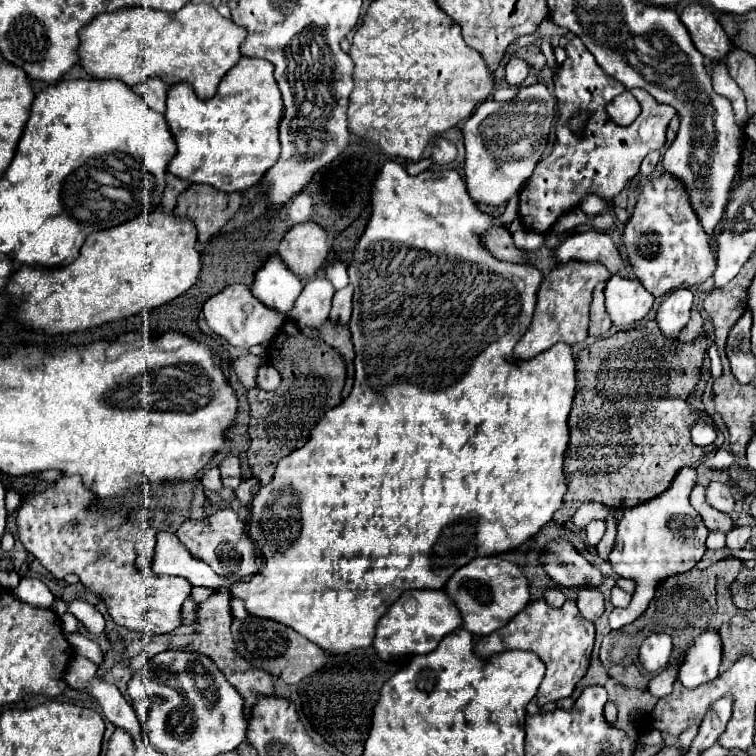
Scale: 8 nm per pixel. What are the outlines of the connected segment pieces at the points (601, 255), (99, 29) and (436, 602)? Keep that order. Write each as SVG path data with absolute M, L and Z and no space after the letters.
M588 230L580 232L574 236L568 236L558 242L554 248L554 256L560 264L566 264L570 260L580 260L580 262L600 262L604 264L612 274L624 268L624 260L614 246L612 238L604 232L598 230Z
M188 2L178 12L158 12L150 6L130 6L114 12L98 14L90 24L80 28L82 44L78 48L80 66L94 78L116 78L122 80L126 86L134 88L146 78L160 78L168 86L186 82L194 88L194 92L208 100L216 94L216 88L222 76L240 60L240 44L246 38L246 30L232 20L218 14L218 10L210 4L192 4Z
M408 590L388 608L388 612L378 622L374 648L380 660L384 662L398 658L398 654L400 656L428 654L438 646L438 642L446 634L454 632L460 626L462 626L462 616L458 608L454 608L454 602L450 600L450 596L444 594L444 590Z

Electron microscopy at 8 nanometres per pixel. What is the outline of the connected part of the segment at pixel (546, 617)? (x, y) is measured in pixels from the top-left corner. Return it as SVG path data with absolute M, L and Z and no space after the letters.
M546 600L530 602L518 616L514 616L504 628L498 632L484 636L476 644L476 652L486 658L492 652L502 650L530 650L540 656L546 664L546 676L538 688L538 706L548 702L556 702L560 698L568 698L580 678L586 674L590 664L590 654L594 648L594 622L580 616L576 608L576 600L566 600L562 608L552 608Z

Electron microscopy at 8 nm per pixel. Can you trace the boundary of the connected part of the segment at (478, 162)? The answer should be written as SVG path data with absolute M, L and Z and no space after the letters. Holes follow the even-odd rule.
M544 82L524 86L516 100L510 100L510 102L486 100L478 106L478 110L466 120L466 124L462 128L464 146L466 146L466 162L464 162L464 172L466 174L464 174L464 178L466 178L468 196L474 198L474 204L500 206L500 204L508 202L514 194L518 194L522 190L522 186L532 176L536 164L540 162L540 158L544 154L546 136L550 132L554 116L556 116L556 98L550 94L550 90ZM486 138L492 138L492 142L490 142L492 146L488 144L488 148L486 148Z

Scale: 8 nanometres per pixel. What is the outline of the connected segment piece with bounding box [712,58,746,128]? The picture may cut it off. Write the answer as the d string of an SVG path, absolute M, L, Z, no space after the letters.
M724 58L712 70L712 86L714 86L714 92L718 92L720 96L726 96L732 102L732 108L736 112L736 124L742 128L746 124L746 102L744 102L742 90L730 78Z

